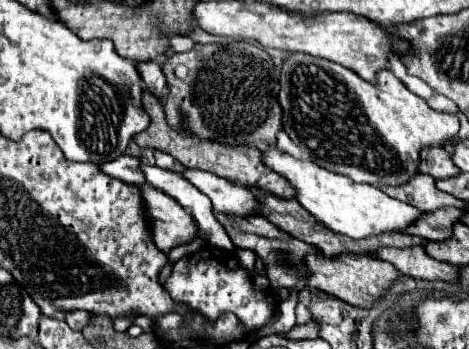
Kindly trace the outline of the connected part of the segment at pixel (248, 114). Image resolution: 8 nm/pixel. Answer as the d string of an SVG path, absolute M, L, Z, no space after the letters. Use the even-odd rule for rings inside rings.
M231 42L227 46L219 46L219 44L195 44L189 52L183 52L183 54L169 54L165 64L163 64L163 74L167 78L167 84L169 84L169 96L165 100L165 112L167 112L167 122L173 126L173 128L179 128L179 116L187 116L187 128L191 128L191 132L195 132L195 136L203 136L203 140L223 140L223 144L243 144L243 146L259 146L259 148L265 148L267 144L275 144L277 142L277 132L283 128L281 126L281 104L277 100L277 94L279 94L279 70L275 68L271 56L255 46L255 44L249 44L249 42Z

